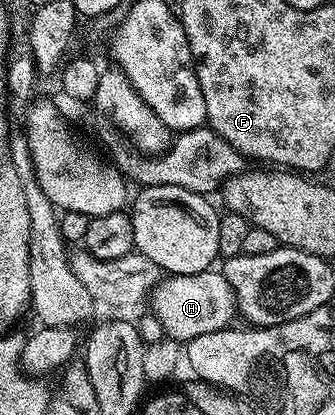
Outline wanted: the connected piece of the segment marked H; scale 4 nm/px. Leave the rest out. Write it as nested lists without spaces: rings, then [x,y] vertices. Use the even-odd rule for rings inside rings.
[[[210,268],[198,274],[165,276],[152,287],[153,314],[170,339],[186,344],[205,333],[226,329],[232,323],[229,321],[235,318],[237,308],[233,289],[231,284],[227,284],[224,273],[217,271],[216,274],[215,271],[216,269]]]

